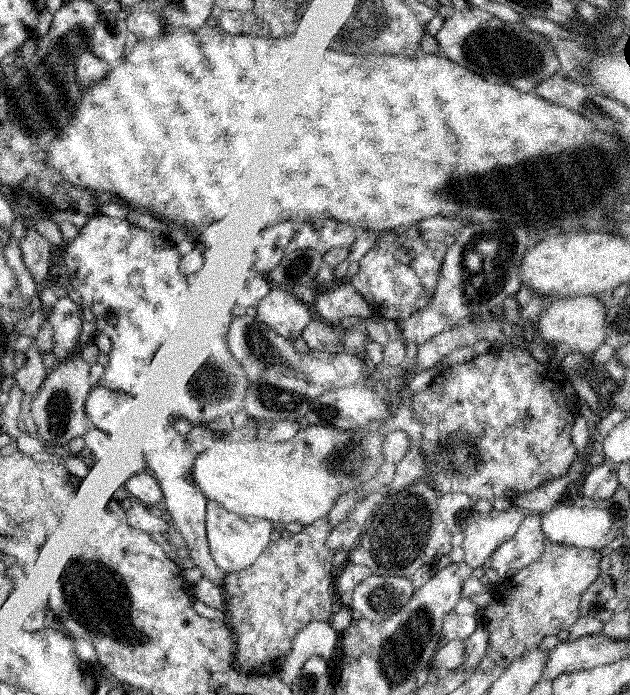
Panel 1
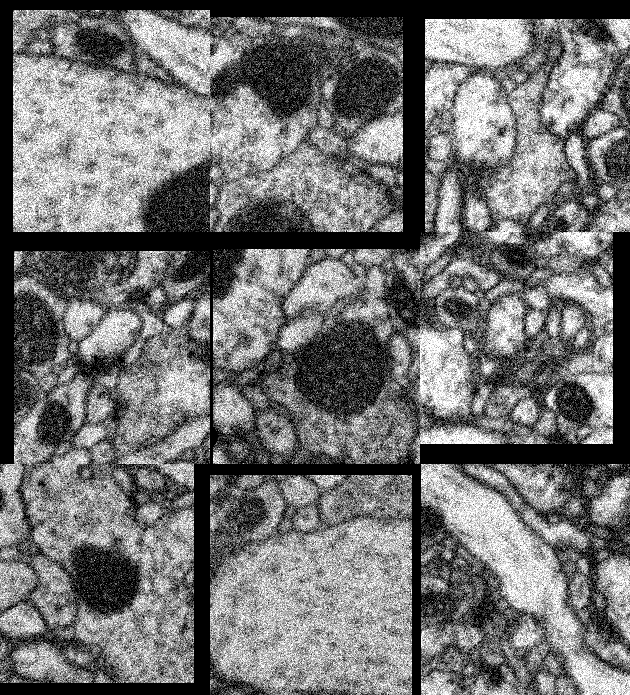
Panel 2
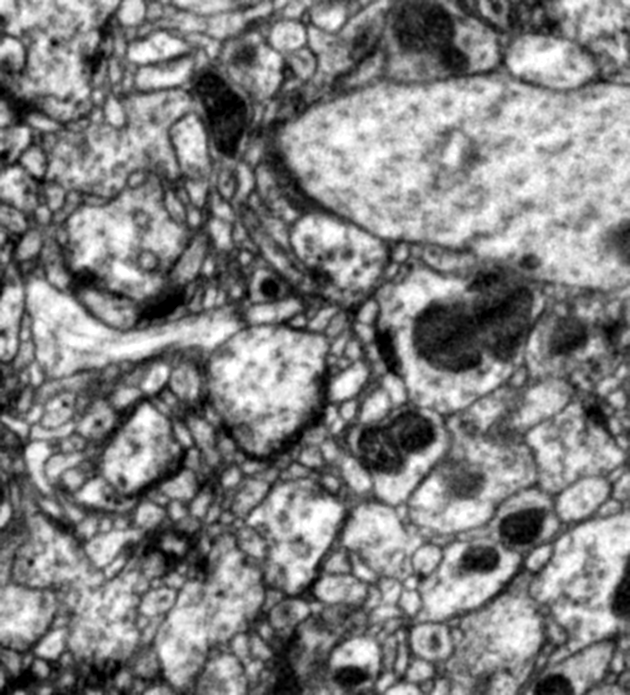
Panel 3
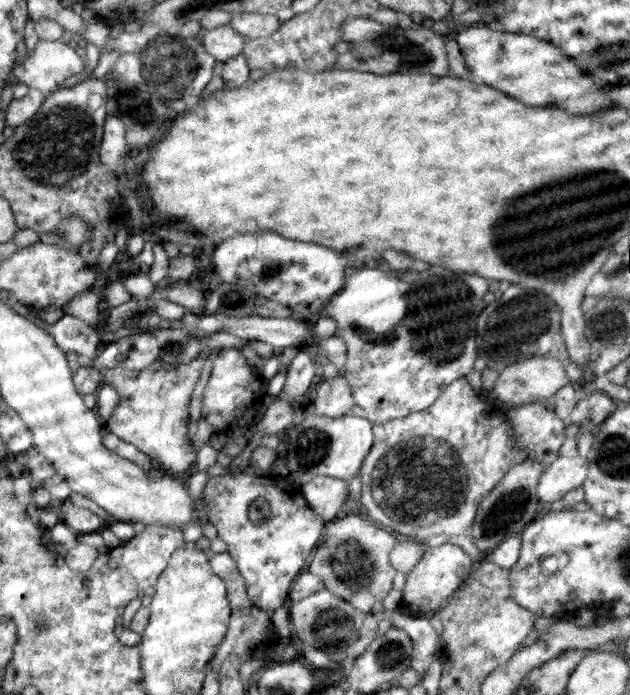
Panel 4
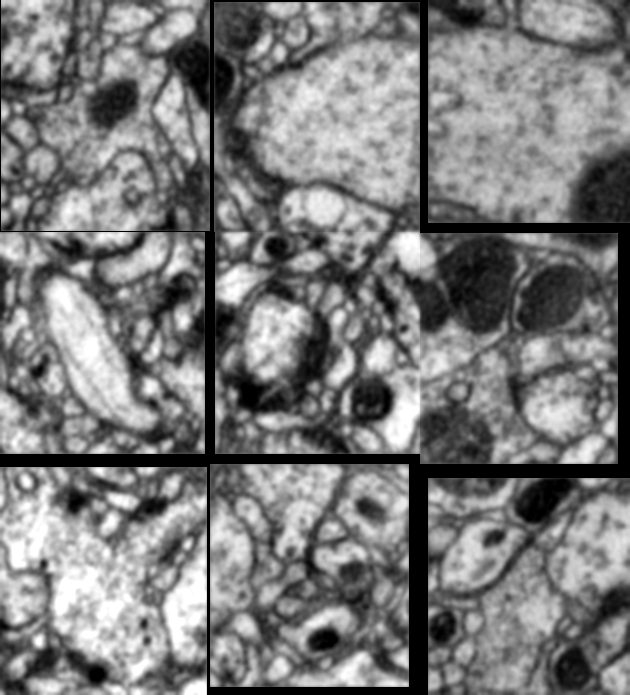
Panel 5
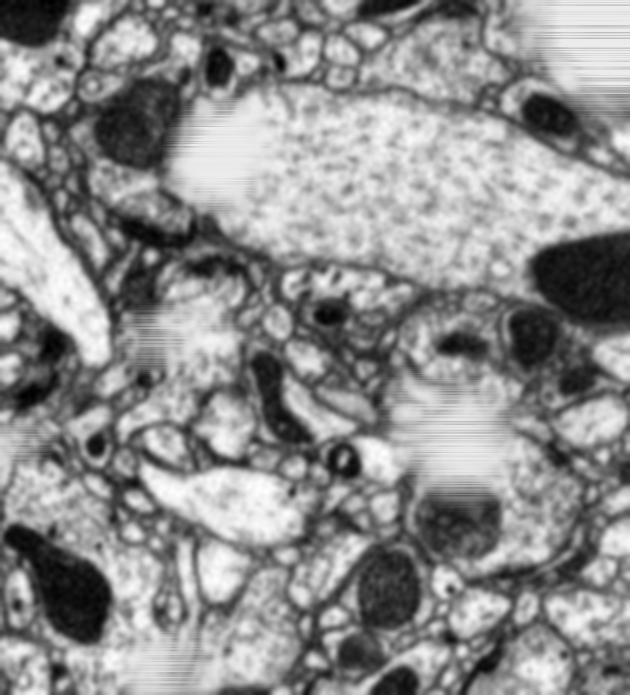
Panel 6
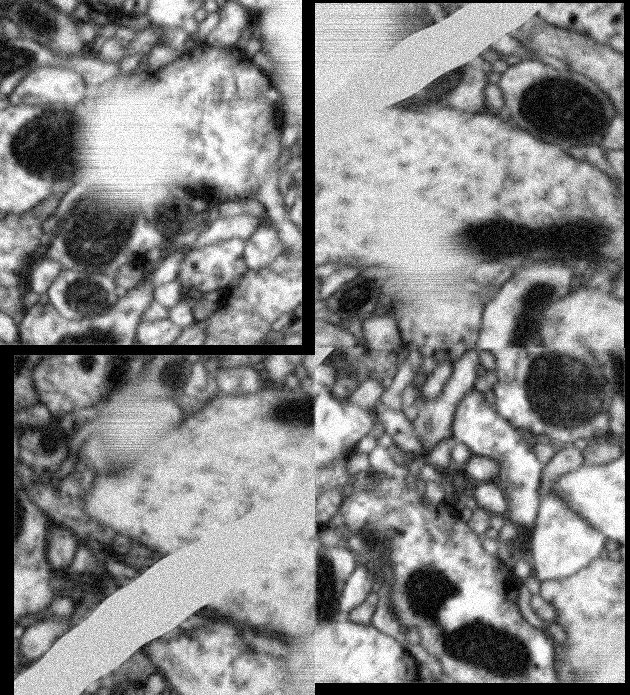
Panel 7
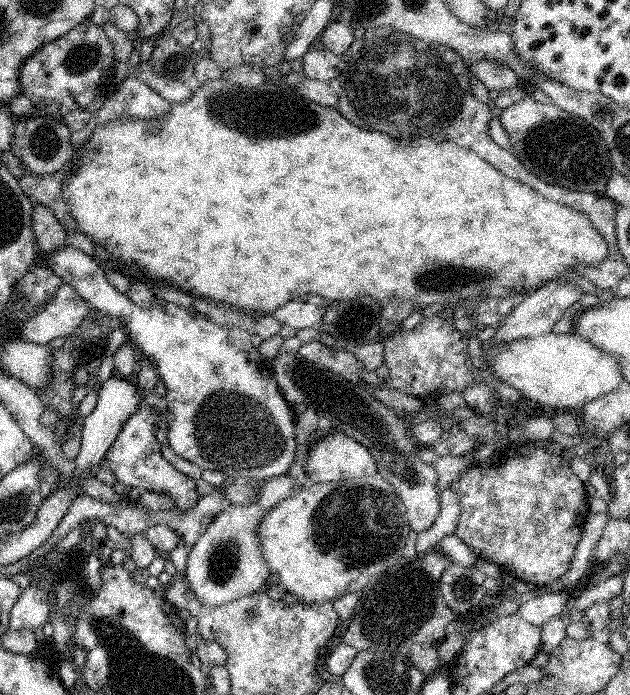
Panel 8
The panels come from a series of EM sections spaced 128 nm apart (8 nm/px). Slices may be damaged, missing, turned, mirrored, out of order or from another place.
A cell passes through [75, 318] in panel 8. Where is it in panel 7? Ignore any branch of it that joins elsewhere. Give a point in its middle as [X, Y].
[38, 641]

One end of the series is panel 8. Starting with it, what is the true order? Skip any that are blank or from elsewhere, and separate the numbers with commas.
8, 7, 1, 6, 2, 4, 5, 3

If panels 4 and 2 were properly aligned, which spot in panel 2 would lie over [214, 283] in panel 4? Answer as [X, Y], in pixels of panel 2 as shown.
[484, 238]

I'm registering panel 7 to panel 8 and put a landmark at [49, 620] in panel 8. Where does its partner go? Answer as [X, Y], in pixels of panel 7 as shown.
[390, 583]

